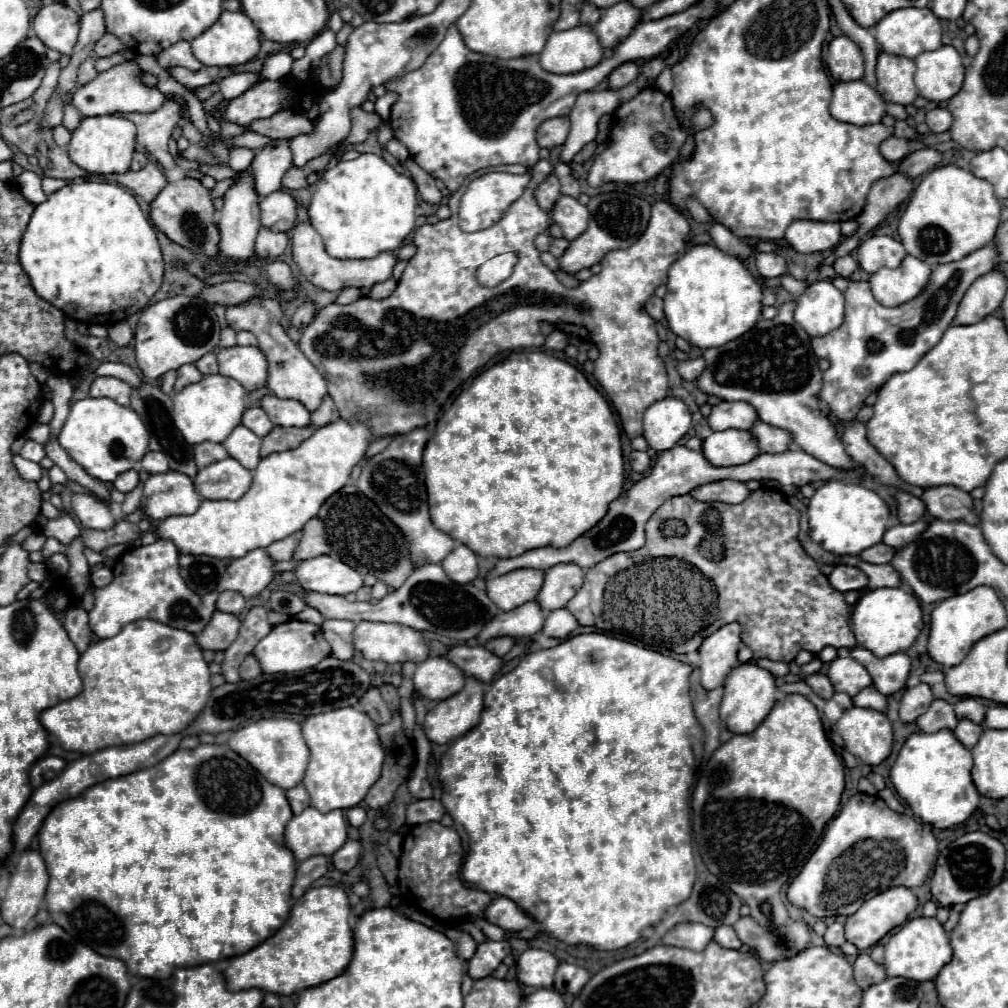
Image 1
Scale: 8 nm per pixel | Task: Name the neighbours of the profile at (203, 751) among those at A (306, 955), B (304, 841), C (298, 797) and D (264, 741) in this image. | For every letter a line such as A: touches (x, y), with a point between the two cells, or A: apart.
A: touches (264, 939)
B: touches (283, 840)
C: touches (288, 803)
D: touches (254, 768)

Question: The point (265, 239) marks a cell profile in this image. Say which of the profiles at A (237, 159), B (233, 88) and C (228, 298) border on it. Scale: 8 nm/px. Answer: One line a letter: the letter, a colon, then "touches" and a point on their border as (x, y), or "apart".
A: apart
B: apart
C: apart

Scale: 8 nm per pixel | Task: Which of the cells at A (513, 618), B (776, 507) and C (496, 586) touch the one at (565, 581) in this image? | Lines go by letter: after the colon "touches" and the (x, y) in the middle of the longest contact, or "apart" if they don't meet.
A: touches (540, 606)
B: touches (578, 590)
C: touches (542, 585)

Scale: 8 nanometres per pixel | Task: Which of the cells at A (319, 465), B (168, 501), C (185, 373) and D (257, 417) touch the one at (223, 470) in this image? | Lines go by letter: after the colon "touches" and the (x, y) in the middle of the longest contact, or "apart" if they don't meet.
A: touches (235, 499)
B: touches (196, 490)
C: apart
D: apart

